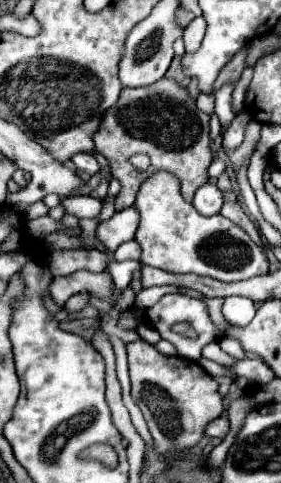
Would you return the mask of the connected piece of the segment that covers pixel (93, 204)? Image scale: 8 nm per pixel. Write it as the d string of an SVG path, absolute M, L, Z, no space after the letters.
M90 195L88 197L66 197L60 201L60 205L64 207L68 215L76 215L78 219L96 217L102 209L102 203Z

